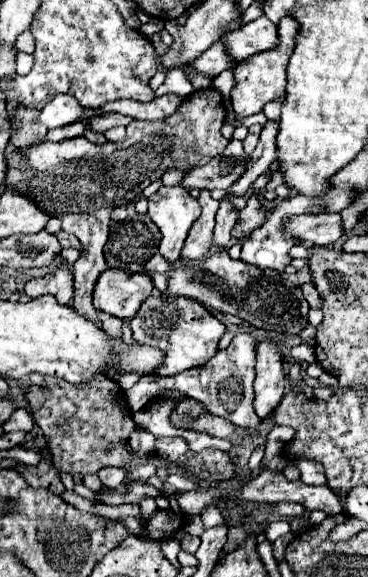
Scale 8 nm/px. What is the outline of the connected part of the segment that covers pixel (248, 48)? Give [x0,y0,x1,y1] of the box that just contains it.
[220,16,278,60]

